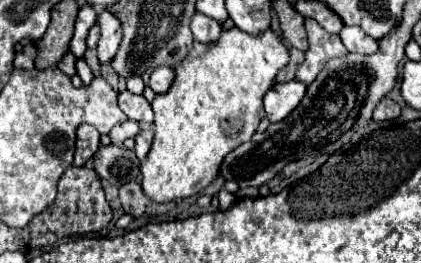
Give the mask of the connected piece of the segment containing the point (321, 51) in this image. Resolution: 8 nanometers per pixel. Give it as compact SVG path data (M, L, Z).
M306 19L306 33L308 33L308 51L304 63L296 71L296 79L310 85L324 67L324 63L328 63L328 59L346 55L348 51L340 43L338 35L326 33L314 19Z

